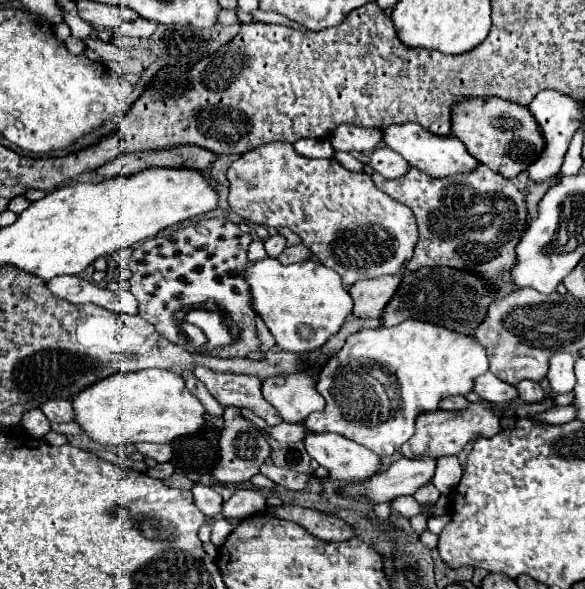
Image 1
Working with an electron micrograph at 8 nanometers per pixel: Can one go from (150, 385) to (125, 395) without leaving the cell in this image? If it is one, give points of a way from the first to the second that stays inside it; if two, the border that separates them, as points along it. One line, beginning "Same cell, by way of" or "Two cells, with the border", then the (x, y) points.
Same cell, by way of (139, 392)

